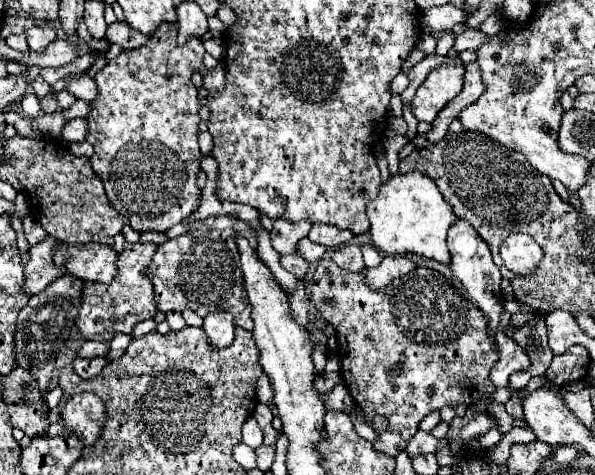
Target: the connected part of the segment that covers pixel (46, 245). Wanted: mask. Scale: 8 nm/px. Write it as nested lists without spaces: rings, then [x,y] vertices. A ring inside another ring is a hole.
[[[46,236],[40,244],[30,246],[30,262],[24,268],[24,294],[34,296],[40,294],[50,282],[60,278],[64,270],[54,266],[54,252],[56,252],[58,240],[52,236]]]

